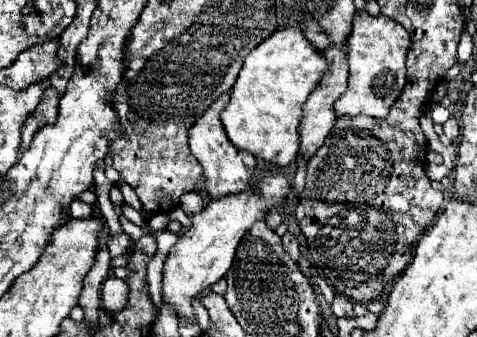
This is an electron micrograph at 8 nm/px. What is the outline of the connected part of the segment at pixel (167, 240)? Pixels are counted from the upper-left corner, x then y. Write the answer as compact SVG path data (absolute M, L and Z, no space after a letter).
M161 230L161 232L151 232L155 238L157 238L157 244L159 244L159 250L157 252L161 252L161 254L167 254L169 252L169 246L173 246L175 242L177 242L177 234L171 234L171 232L167 232L167 230Z

